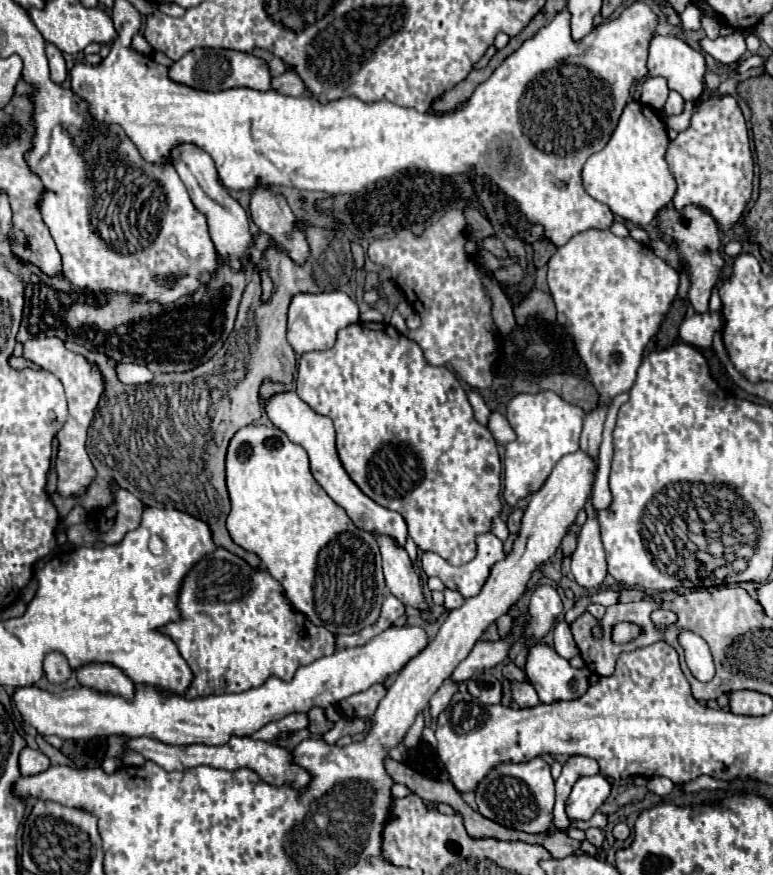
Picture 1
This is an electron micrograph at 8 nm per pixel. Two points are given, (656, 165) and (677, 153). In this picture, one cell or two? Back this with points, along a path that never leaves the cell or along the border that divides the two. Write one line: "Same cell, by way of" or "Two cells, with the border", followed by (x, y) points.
Two cells, with the border (671, 141), (667, 147), (665, 159), (677, 184), (672, 205)

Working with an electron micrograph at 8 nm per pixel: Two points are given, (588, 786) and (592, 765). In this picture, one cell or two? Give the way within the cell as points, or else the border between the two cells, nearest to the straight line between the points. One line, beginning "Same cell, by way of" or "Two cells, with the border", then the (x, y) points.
Two cells, with the border (570, 820), (566, 814), (565, 805), (574, 784), (584, 776), (595, 776), (600, 773)

